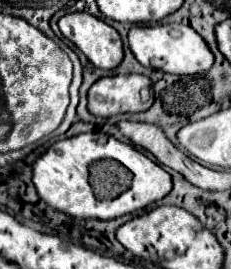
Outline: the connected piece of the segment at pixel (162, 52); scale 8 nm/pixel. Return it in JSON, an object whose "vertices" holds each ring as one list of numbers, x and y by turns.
{"vertices":[[168,23,168,25,134,25,128,33,128,43,134,57,144,65,164,73,174,75,198,75,212,67,214,55,206,41,188,25]]}

